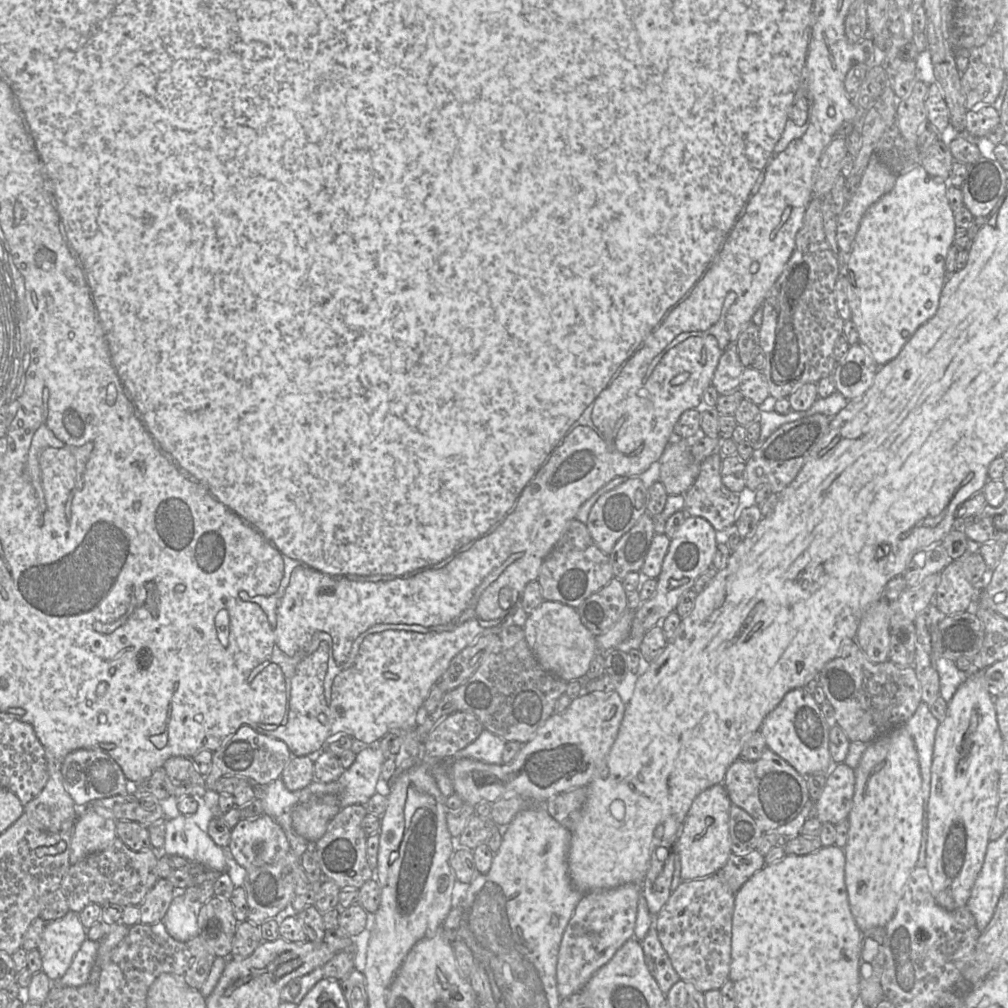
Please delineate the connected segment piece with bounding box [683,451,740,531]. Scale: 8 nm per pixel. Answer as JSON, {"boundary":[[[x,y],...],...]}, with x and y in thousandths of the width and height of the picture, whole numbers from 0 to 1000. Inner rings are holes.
{"boundary":[[[710,447],[694,460],[694,469],[679,489],[681,512],[700,515],[710,527],[729,520],[733,509],[733,492],[716,478],[717,451]]]}

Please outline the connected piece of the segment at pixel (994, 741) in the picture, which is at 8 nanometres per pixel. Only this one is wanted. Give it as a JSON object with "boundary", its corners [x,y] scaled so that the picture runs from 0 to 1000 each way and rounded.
{"boundary":[[[976,667],[961,668],[958,676],[951,681],[940,697],[938,712],[929,724],[924,761],[918,860],[925,874],[928,894],[939,904],[959,898],[977,852],[982,834],[981,827],[991,797],[991,761],[995,735],[989,716],[986,691],[978,684]]]}

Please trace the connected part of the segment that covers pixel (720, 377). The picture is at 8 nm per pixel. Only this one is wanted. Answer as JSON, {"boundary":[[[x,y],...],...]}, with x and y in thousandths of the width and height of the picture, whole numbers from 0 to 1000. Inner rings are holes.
{"boundary":[[[730,340],[724,341],[714,354],[706,376],[706,382],[713,392],[733,388],[734,376],[738,366]]]}

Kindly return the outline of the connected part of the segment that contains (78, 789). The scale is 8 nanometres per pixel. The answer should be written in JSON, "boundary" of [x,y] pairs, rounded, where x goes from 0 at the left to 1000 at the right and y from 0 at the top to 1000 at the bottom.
{"boundary":[[[77,743],[65,749],[61,760],[62,777],[77,802],[89,801],[92,795],[129,787],[130,777],[117,757],[95,743]]]}

